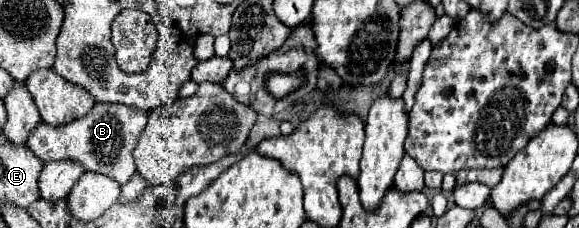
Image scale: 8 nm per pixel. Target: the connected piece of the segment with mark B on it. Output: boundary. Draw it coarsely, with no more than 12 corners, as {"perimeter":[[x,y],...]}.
{"perimeter":[[97,103],[27,139],[43,161],[73,159],[127,183],[147,111]]}

